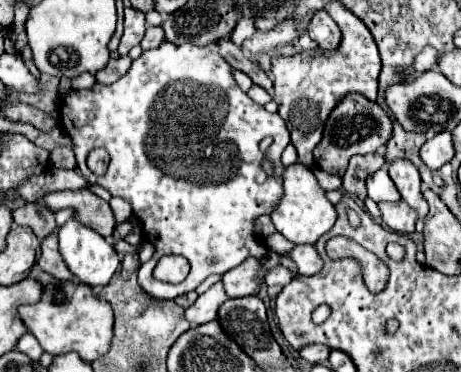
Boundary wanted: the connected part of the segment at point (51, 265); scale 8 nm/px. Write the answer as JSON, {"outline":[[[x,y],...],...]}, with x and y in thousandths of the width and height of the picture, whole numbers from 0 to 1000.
{"outline":[[[119,626],[115,632],[102,632],[89,648],[89,691],[85,691],[80,712],[98,734],[106,734],[106,739],[115,739],[124,750],[137,750],[141,755],[141,750],[154,750],[158,745],[154,728],[141,718],[141,702],[132,696],[128,675],[124,675],[124,632]]]}

